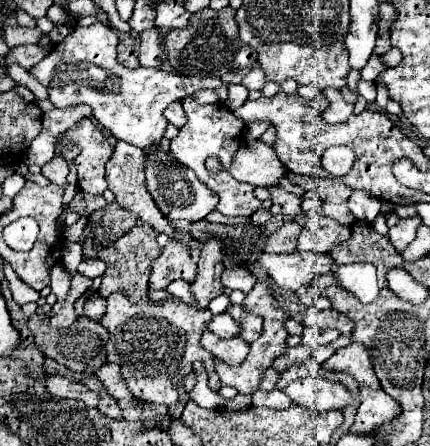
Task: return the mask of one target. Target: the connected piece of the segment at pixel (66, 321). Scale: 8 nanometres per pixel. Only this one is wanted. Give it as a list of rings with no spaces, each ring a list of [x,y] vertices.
[[[66,300],[66,306],[64,306],[56,316],[52,316],[50,324],[52,324],[54,328],[68,328],[72,322],[76,322],[78,314],[76,314],[76,310],[74,310],[72,304],[74,304],[74,300]]]

